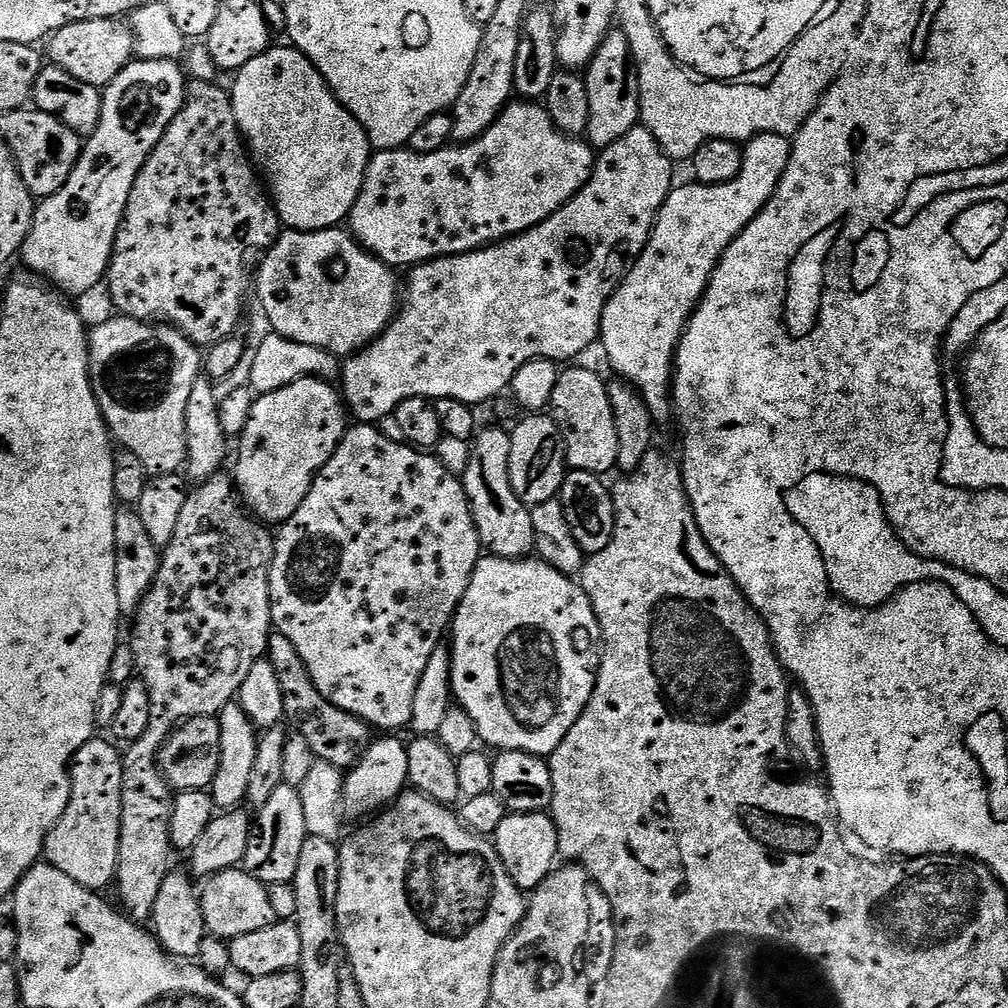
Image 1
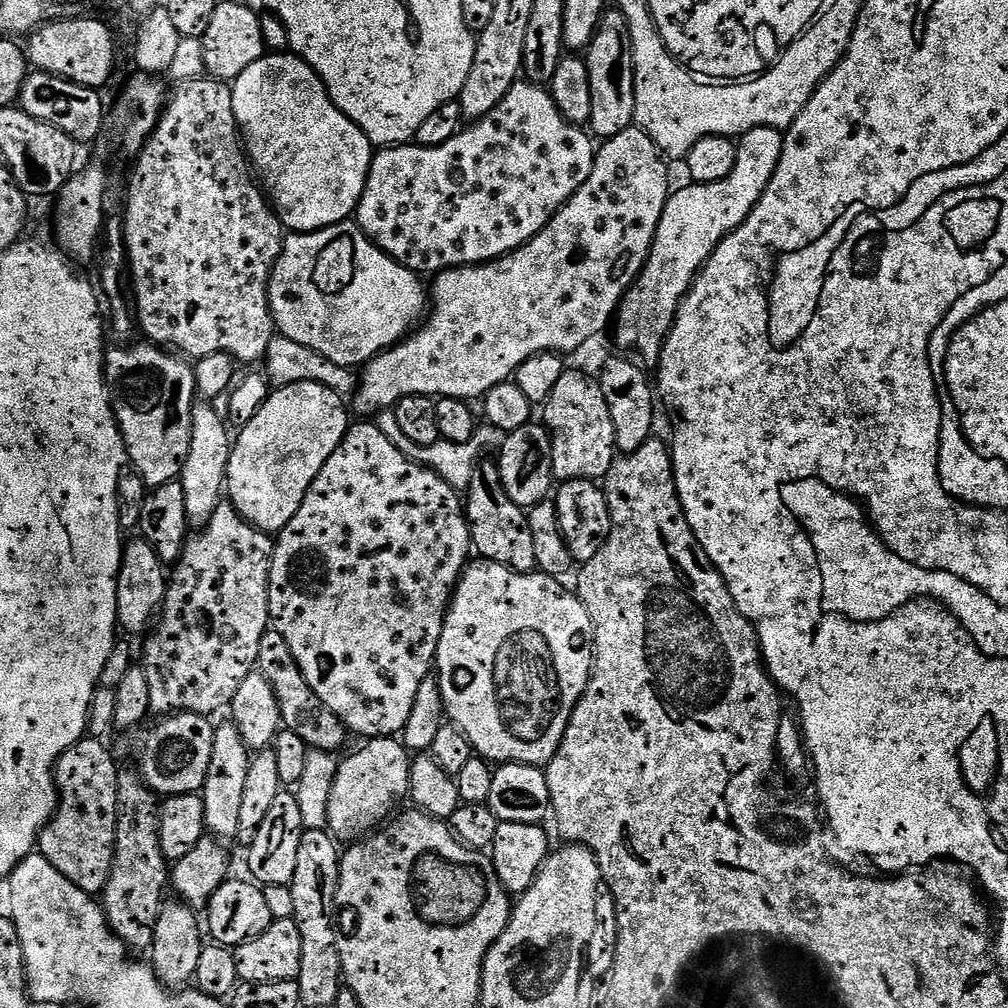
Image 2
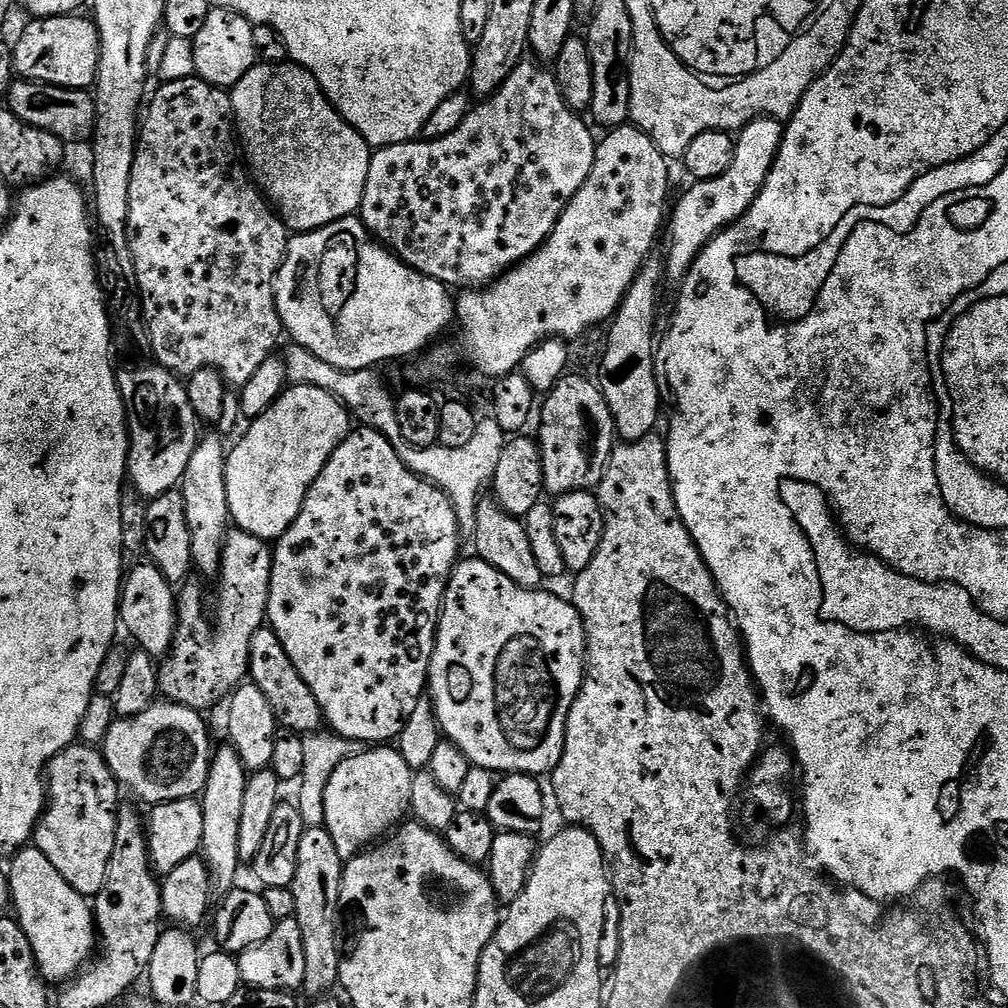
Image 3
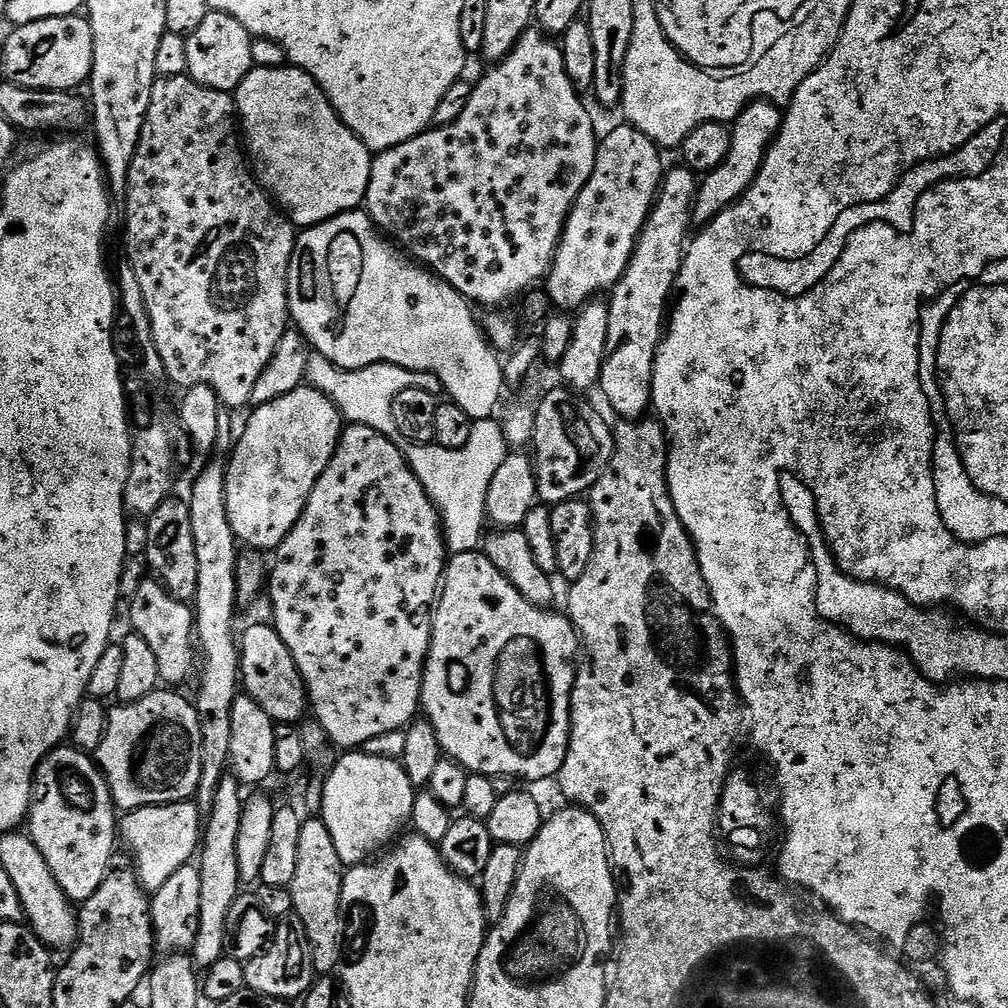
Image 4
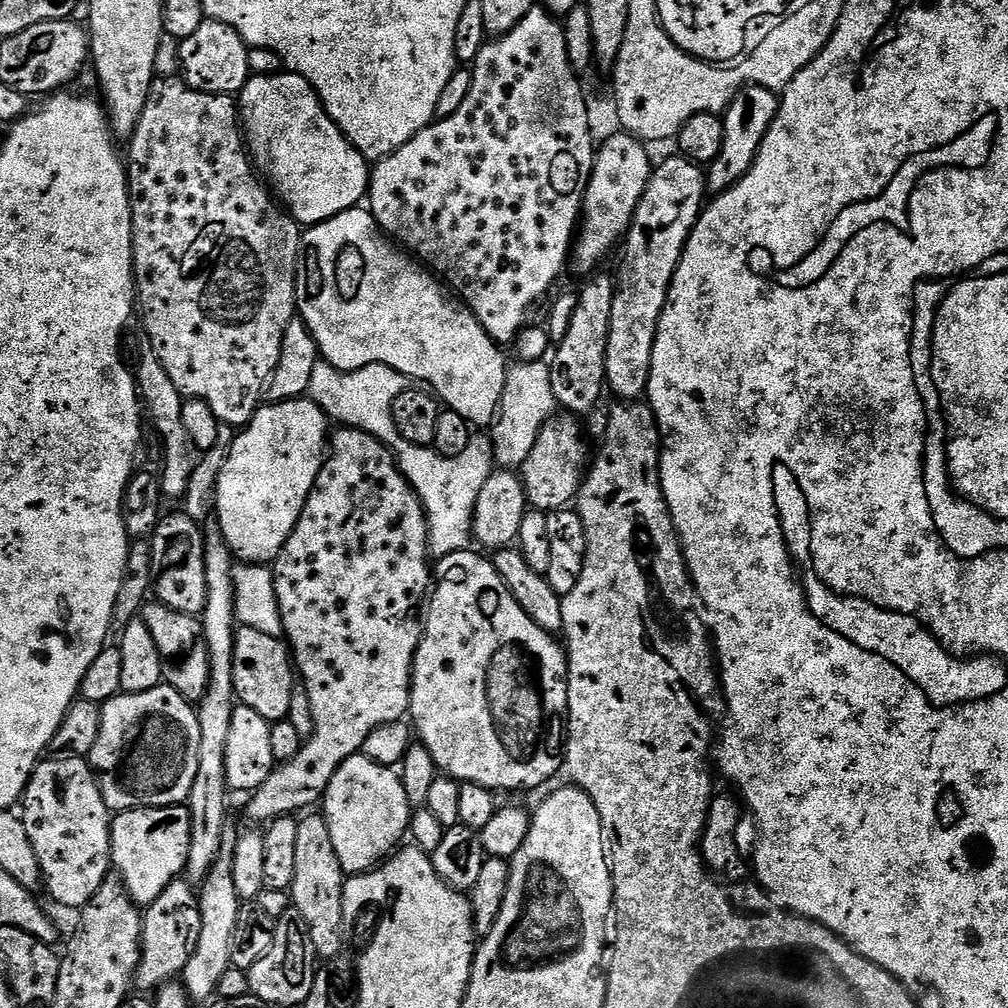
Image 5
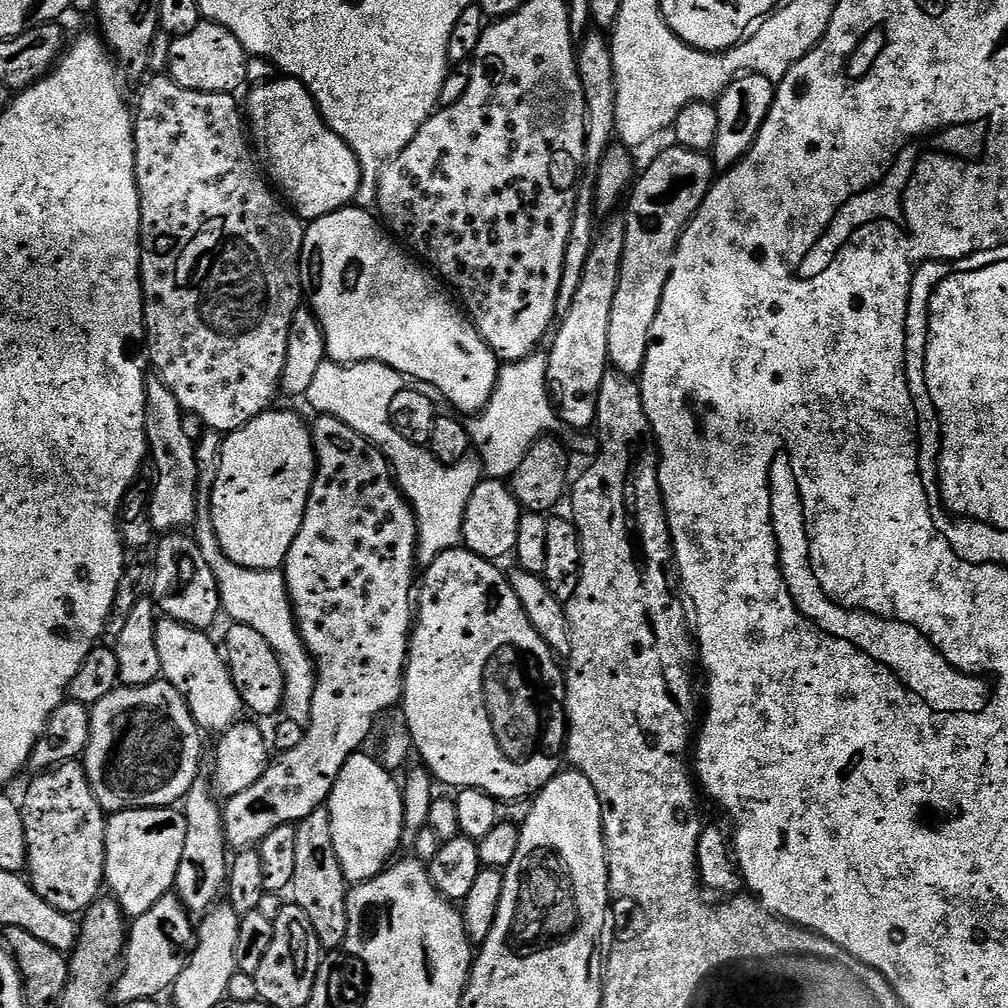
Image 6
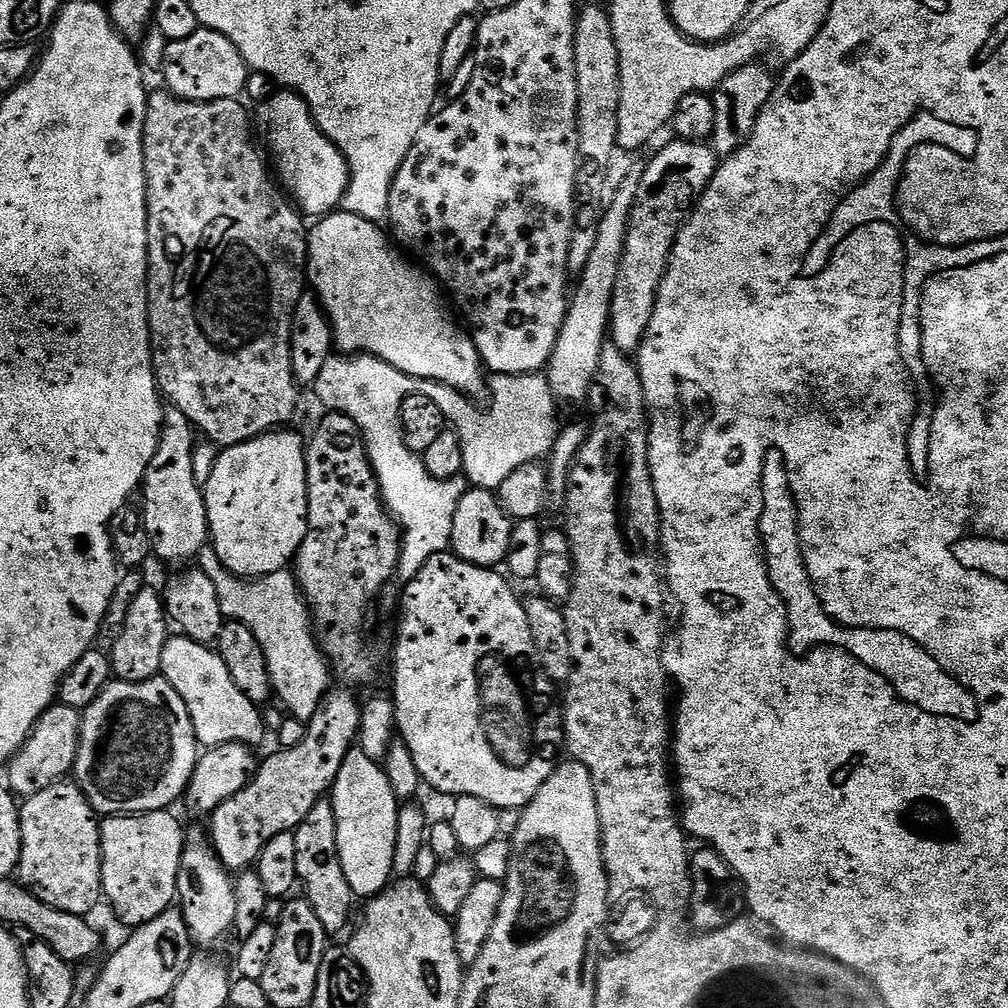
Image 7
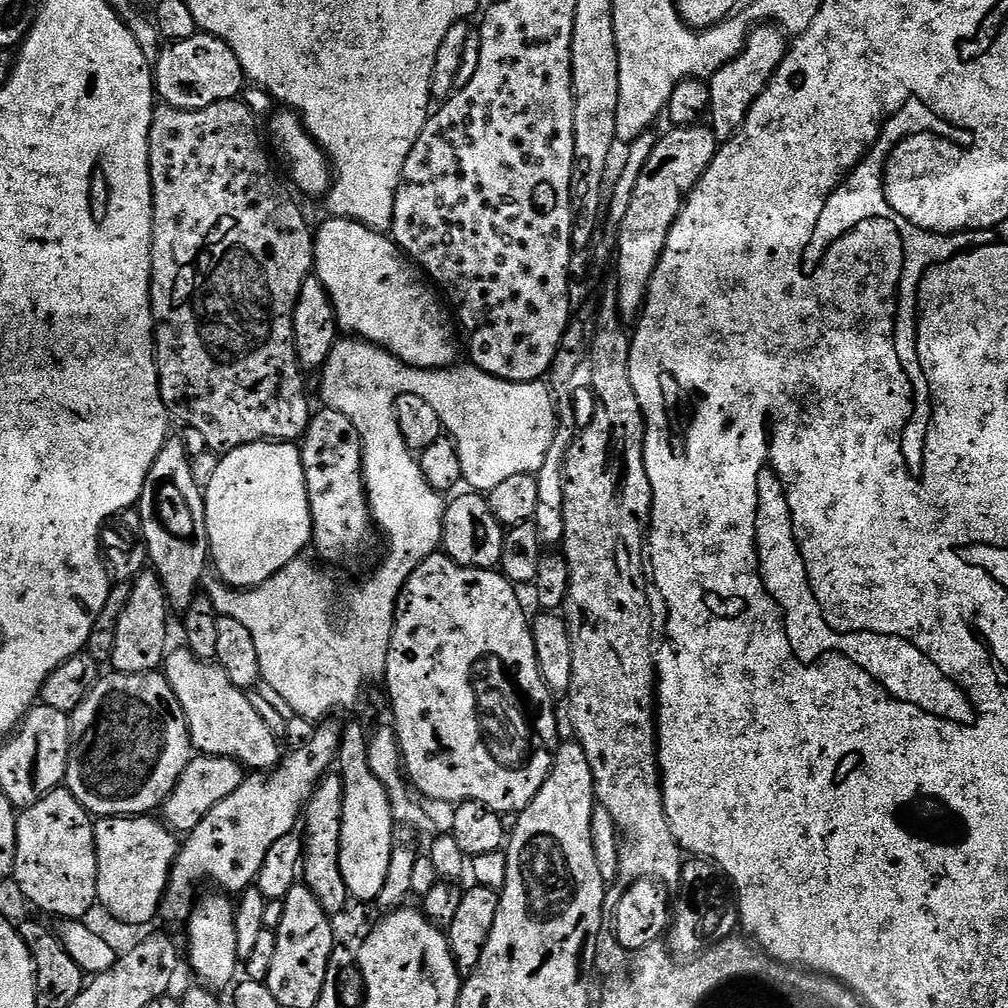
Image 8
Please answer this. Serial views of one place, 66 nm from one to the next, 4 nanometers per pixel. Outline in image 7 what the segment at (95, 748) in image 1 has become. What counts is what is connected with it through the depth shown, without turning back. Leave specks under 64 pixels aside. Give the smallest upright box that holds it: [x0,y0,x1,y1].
[19,778,102,917]

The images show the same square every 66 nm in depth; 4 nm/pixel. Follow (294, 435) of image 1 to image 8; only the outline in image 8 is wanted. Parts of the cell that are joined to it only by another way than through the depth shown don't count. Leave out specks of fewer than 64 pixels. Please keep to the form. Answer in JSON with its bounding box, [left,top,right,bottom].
[202,440,312,590]

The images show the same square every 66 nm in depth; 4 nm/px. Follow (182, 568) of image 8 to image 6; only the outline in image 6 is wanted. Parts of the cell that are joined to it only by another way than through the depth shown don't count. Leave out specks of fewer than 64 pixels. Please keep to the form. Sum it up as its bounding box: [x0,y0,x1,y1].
[145,374,198,534]

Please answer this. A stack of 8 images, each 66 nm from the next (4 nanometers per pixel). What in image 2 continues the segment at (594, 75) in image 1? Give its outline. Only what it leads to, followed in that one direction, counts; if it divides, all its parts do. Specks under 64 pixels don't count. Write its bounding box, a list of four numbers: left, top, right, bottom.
[586,10,636,141]

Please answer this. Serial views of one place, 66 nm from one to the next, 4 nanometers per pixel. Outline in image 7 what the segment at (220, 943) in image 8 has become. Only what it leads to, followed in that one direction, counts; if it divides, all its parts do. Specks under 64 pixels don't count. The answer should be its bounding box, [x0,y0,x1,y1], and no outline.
[176,828,234,950]

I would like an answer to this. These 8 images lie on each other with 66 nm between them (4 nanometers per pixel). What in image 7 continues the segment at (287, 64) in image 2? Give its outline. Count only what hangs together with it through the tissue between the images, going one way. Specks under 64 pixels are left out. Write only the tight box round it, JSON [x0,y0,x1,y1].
[254,90,352,218]

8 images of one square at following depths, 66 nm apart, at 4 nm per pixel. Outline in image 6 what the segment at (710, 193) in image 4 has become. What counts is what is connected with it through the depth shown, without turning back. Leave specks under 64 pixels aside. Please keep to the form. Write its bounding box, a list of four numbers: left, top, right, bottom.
[710,74,776,170]

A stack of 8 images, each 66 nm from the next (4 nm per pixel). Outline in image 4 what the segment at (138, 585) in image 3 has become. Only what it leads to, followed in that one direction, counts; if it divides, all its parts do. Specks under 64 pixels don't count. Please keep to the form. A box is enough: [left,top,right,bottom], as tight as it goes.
[127,578,198,686]

